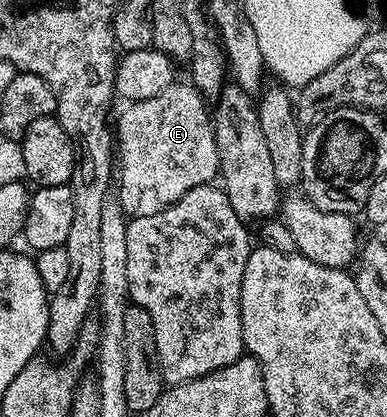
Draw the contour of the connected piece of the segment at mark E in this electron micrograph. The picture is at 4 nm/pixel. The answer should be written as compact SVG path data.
M177 81L162 89L158 97L146 97L146 101L125 106L120 120L114 123L114 135L118 140L118 202L125 215L137 219L158 213L181 199L190 189L203 183L212 183L217 178L220 154L216 144L214 115L208 103L209 100L191 82Z

